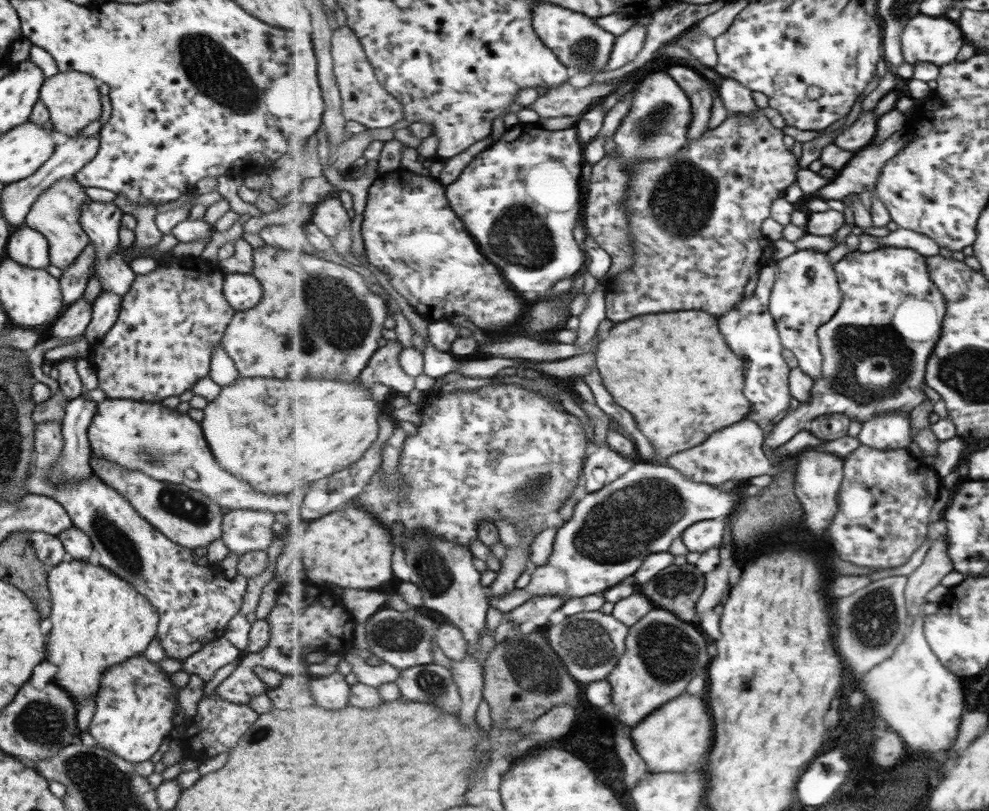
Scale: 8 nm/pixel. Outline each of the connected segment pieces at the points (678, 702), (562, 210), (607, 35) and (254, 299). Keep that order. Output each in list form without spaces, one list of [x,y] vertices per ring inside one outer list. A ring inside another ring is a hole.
[[[683,694],[683,698],[669,701],[663,710],[655,710],[647,722],[641,722],[633,730],[635,750],[649,764],[651,772],[685,772],[689,766],[699,768],[709,758],[711,742],[713,742],[713,716],[709,704],[699,695]]]
[[[567,128],[567,130],[531,130],[529,134],[519,136],[513,144],[499,140],[495,146],[491,146],[489,150],[485,150],[483,154],[479,154],[473,159],[473,162],[464,170],[460,180],[453,184],[447,185],[447,198],[451,200],[451,206],[455,208],[455,212],[459,214],[459,218],[463,218],[465,226],[471,230],[471,234],[475,234],[475,240],[479,242],[479,246],[483,246],[483,254],[487,254],[487,258],[491,258],[491,262],[495,262],[501,270],[507,282],[511,282],[513,288],[517,288],[519,294],[525,296],[537,295],[546,299],[548,290],[555,286],[555,282],[565,280],[565,278],[573,278],[585,267],[585,255],[581,252],[577,240],[575,240],[575,226],[577,220],[583,215],[583,207],[585,206],[586,188],[583,183],[583,148],[577,136],[575,128]]]
[[[534,2],[534,30],[542,42],[551,49],[559,60],[571,71],[603,71],[612,57],[617,37],[586,14],[563,8],[550,2]]]
[[[224,274],[222,293],[234,312],[247,311],[261,299],[262,288],[250,274]]]

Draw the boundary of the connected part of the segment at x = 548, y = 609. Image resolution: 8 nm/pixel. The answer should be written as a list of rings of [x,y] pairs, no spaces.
[[[545,595],[530,598],[525,604],[507,612],[509,620],[515,622],[520,630],[543,629],[555,610],[565,604],[566,598],[559,595]]]

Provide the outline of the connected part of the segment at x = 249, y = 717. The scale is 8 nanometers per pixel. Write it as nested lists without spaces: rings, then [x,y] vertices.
[[[206,695],[201,702],[197,703],[197,709],[195,711],[195,715],[183,723],[183,730],[185,730],[184,735],[181,737],[181,747],[182,754],[185,757],[192,758],[201,762],[203,760],[209,760],[212,757],[215,757],[221,753],[229,753],[233,747],[235,747],[235,743],[239,740],[247,728],[251,726],[251,724],[256,723],[257,714],[255,714],[254,710],[249,708],[249,705],[243,704],[233,704],[232,702],[227,702],[226,700],[221,699],[214,695]]]

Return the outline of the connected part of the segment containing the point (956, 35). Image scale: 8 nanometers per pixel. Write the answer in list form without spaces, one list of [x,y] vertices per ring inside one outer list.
[[[918,14],[907,23],[902,34],[906,62],[930,62],[942,67],[953,62],[965,42],[956,22],[943,17]]]

